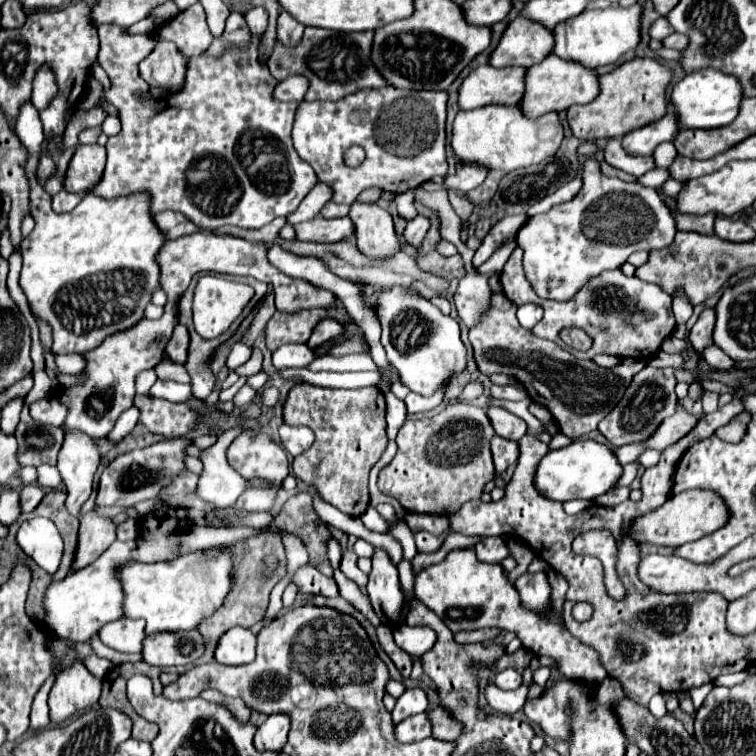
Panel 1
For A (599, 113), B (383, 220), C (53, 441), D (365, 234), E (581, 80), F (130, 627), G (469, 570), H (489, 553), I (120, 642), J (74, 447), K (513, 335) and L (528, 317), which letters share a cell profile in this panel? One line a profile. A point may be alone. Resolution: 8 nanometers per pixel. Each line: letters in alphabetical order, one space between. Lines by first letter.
A
B D
C
E
F I
G
H
J
K
L

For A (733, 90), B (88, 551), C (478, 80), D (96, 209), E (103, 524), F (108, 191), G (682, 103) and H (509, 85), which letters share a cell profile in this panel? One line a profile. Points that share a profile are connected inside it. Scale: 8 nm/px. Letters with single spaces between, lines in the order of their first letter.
A G
B E
C H
D
F

